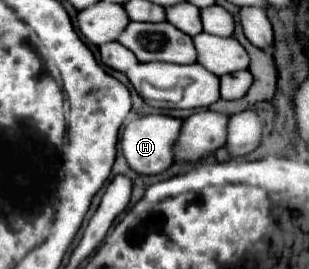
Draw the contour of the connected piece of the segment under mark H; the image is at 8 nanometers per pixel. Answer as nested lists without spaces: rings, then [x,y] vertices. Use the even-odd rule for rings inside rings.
[[[151,114],[129,122],[121,136],[121,150],[129,168],[135,170],[137,174],[159,174],[167,170],[173,164],[173,144],[175,138],[179,136],[179,126],[181,126],[179,118],[163,114]]]

